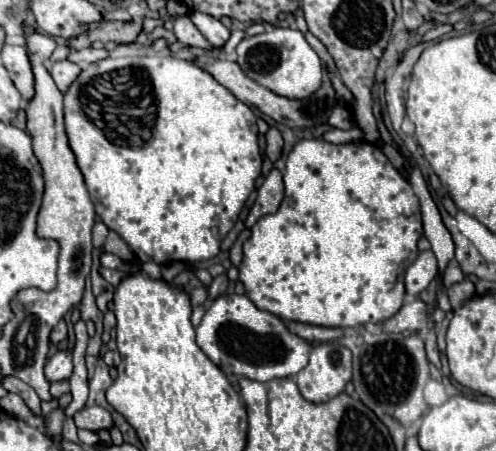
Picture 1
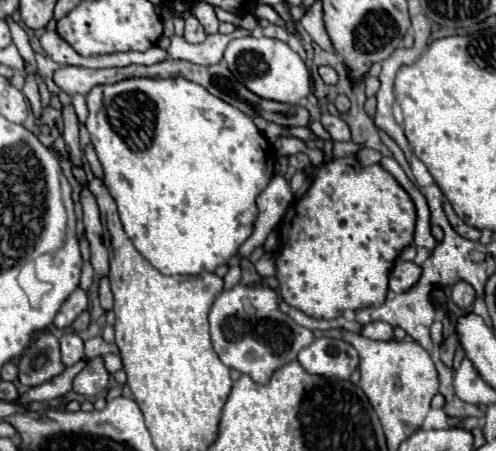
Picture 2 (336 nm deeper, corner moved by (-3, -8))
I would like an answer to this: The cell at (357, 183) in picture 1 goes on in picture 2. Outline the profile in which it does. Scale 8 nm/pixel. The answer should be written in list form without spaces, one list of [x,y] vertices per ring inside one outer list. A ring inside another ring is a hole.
[[[336,158],[336,160],[330,160],[326,164],[322,164],[320,168],[316,170],[310,170],[306,168],[306,172],[312,176],[312,186],[310,190],[306,192],[304,198],[296,200],[286,216],[284,216],[284,224],[280,226],[280,248],[276,252],[276,266],[278,266],[278,272],[276,272],[276,278],[280,282],[280,292],[282,292],[282,298],[302,310],[304,314],[312,316],[312,318],[324,318],[324,320],[332,320],[332,318],[338,318],[344,310],[358,310],[362,306],[372,306],[372,304],[382,304],[386,300],[386,294],[388,294],[388,276],[390,276],[390,268],[394,266],[394,258],[398,256],[398,252],[402,248],[406,248],[412,240],[414,240],[414,224],[416,224],[416,208],[410,200],[410,196],[404,192],[404,188],[386,172],[382,170],[378,164],[374,166],[368,166],[368,168],[362,168],[358,164],[356,158]]]

